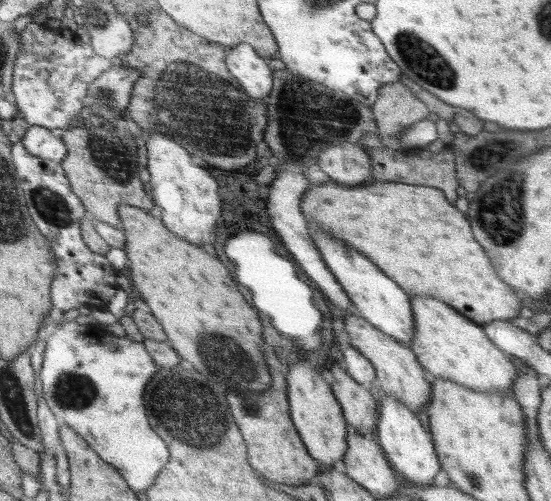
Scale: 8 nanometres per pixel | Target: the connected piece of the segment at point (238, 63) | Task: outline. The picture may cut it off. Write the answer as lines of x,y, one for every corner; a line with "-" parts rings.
249,43
230,47
225,62
229,72
250,97
264,99
270,93
273,71
268,67
268,60
258,55

